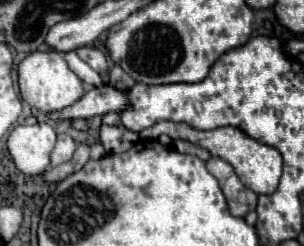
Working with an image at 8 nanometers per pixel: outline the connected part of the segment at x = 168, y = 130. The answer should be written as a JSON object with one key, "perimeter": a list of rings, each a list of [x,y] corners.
{"perimeter":[[[158,121],[154,127],[148,129],[148,139],[156,139],[162,133],[170,135],[174,141],[176,139],[190,141],[190,143],[210,151],[212,157],[224,159],[226,163],[230,163],[234,167],[240,181],[246,187],[250,187],[256,195],[272,195],[276,191],[276,187],[278,187],[280,175],[282,175],[282,157],[280,157],[280,153],[270,145],[264,145],[264,143],[258,143],[258,141],[246,137],[242,131],[238,131],[234,127],[220,127],[220,129],[214,129],[214,131],[198,131],[198,129],[192,129],[192,127],[184,125],[184,123]]]}

